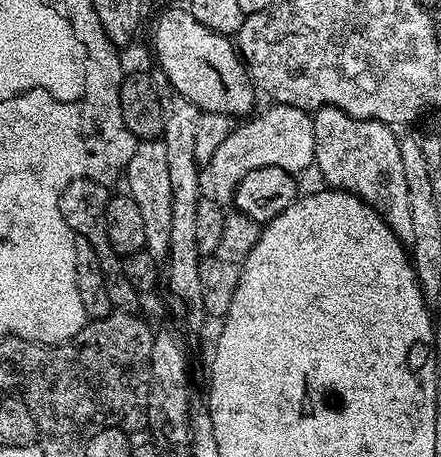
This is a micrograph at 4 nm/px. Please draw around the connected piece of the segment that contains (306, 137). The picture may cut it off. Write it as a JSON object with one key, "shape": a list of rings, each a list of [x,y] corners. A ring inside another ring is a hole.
{"shape":[[[282,103],[269,105],[266,111],[259,111],[238,122],[227,141],[215,149],[211,161],[200,168],[201,193],[204,198],[218,205],[229,205],[233,202],[239,181],[243,181],[243,177],[255,169],[278,167],[290,173],[298,173],[297,171],[305,171],[308,167],[310,170],[314,166],[315,133],[312,114]]]}

